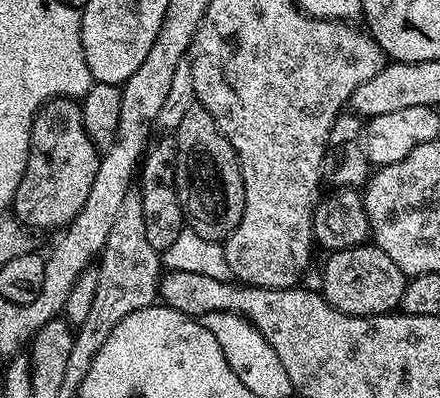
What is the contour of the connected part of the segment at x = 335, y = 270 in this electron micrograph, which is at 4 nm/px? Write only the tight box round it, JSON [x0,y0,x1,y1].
[319,243,407,317]

